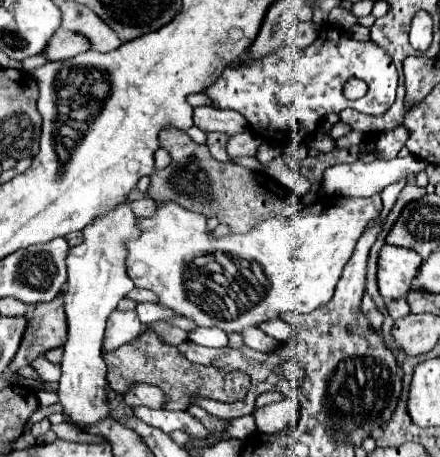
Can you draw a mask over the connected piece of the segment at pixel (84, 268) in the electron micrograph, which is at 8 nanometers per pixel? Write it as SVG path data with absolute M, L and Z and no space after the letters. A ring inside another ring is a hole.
M125 201L123 205L115 207L115 211L109 211L107 215L95 219L87 229L83 229L85 241L77 247L71 247L69 255L67 255L69 279L67 279L67 285L63 289L65 315L67 315L67 343L63 345L65 353L63 353L63 361L61 361L61 381L59 381L57 395L59 395L59 401L65 409L65 413L69 415L69 421L77 427L93 425L93 423L109 417L109 405L107 405L107 397L105 397L107 369L105 369L103 351L101 351L103 349L103 333L105 333L105 323L107 323L107 317L111 315L111 311L135 287L125 273L127 249L123 247L123 243L125 243L125 239L135 239L135 235L139 235L137 221L139 221L139 217L131 211L129 201Z

